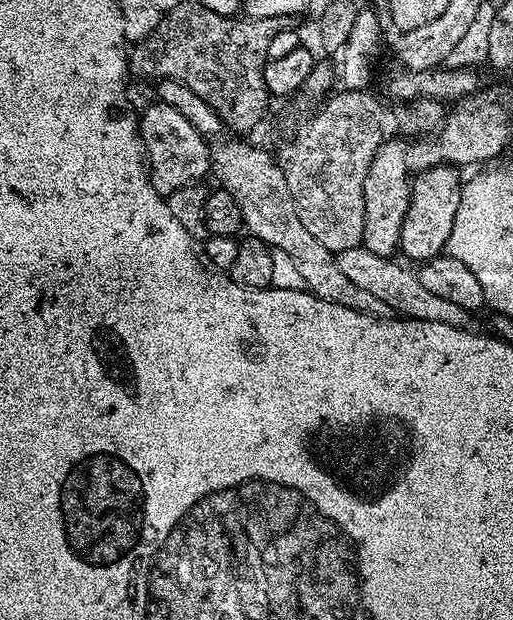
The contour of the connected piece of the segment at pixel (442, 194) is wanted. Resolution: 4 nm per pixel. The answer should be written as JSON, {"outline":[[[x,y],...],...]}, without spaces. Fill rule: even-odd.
{"outline":[[[438,164],[424,172],[414,173],[411,181],[411,197],[409,210],[405,210],[405,222],[401,222],[401,242],[399,252],[407,255],[414,262],[432,260],[446,249],[449,234],[453,234],[453,218],[457,218],[457,206],[461,206],[464,177],[459,177],[460,169],[454,164]]]}

